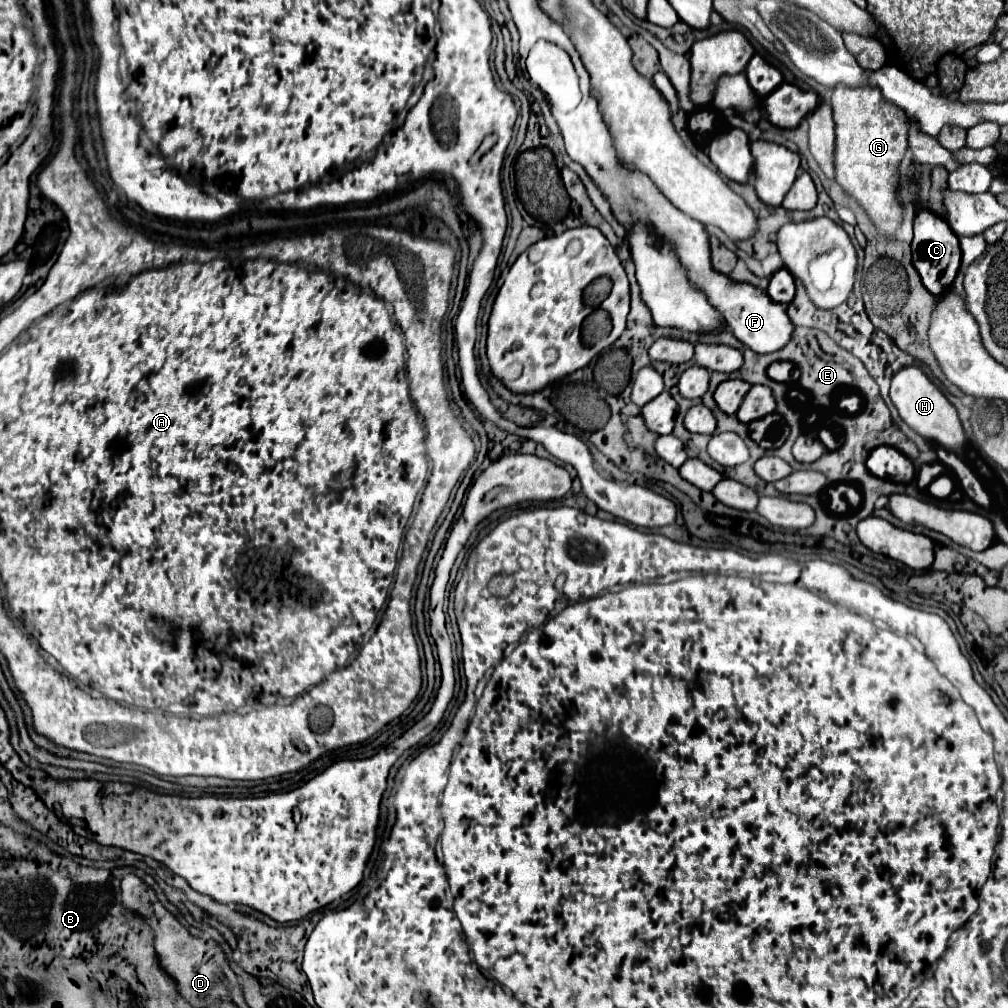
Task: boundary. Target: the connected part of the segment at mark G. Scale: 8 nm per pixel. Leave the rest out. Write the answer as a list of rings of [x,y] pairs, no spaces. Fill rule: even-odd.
[[[837,84],[831,106],[835,120],[835,180],[865,208],[883,234],[893,236],[903,220],[895,184],[899,184],[899,162],[907,150],[907,116],[899,106],[887,102],[875,86]]]

